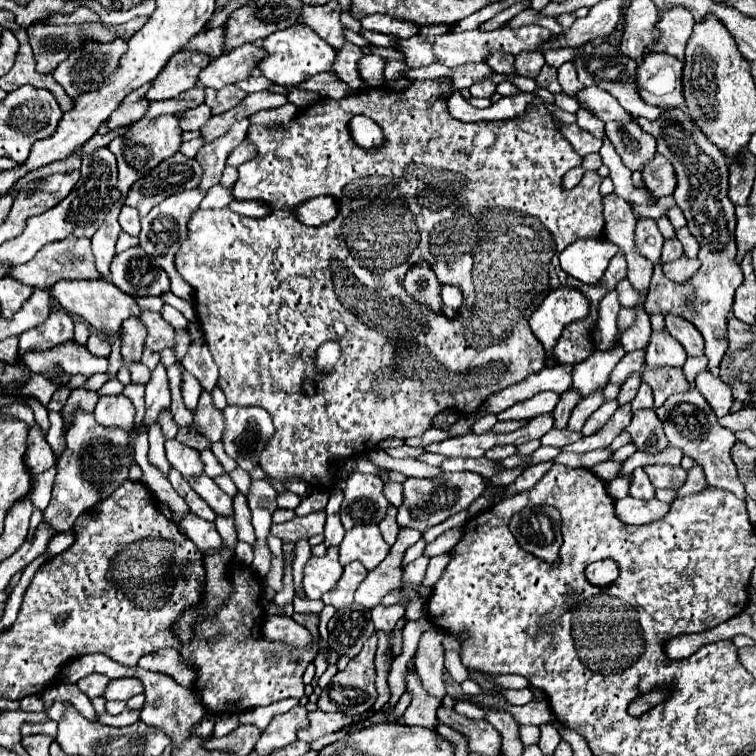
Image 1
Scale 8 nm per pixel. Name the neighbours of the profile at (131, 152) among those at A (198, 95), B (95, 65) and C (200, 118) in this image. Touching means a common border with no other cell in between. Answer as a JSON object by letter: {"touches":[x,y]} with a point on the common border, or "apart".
{"A":{"touches":[161,114]},"B":"apart","C":{"touches":[179,123]}}

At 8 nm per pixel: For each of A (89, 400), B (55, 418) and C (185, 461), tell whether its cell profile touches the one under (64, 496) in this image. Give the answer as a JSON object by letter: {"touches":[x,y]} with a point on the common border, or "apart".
{"A":{"touches":[74,413]},"B":{"touches":[64,444]},"C":"apart"}

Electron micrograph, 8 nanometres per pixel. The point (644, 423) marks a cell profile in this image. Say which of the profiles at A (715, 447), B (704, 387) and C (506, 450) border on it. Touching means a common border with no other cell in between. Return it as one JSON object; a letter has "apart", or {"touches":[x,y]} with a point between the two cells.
{"A":{"touches":[662,426]},"B":"apart","C":"apart"}

